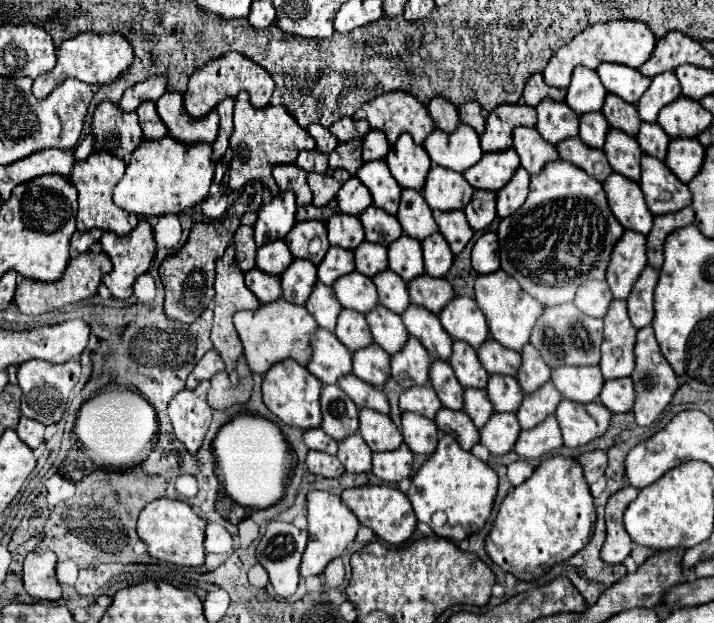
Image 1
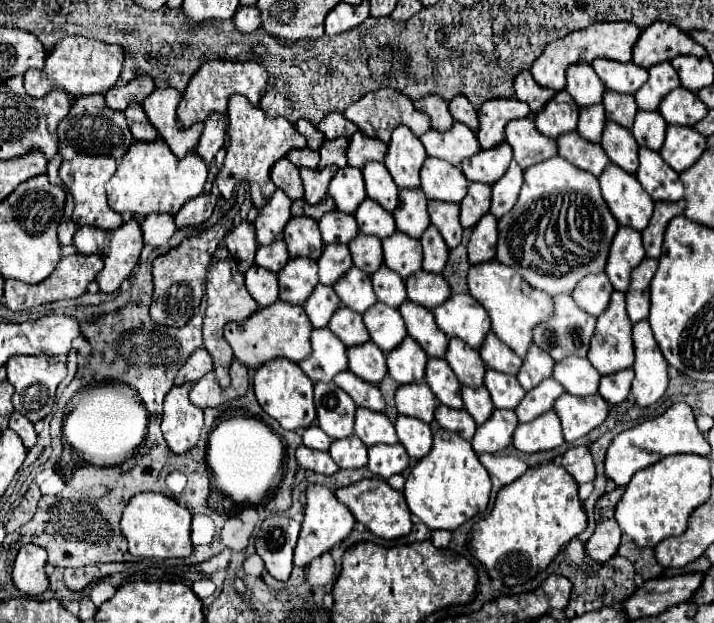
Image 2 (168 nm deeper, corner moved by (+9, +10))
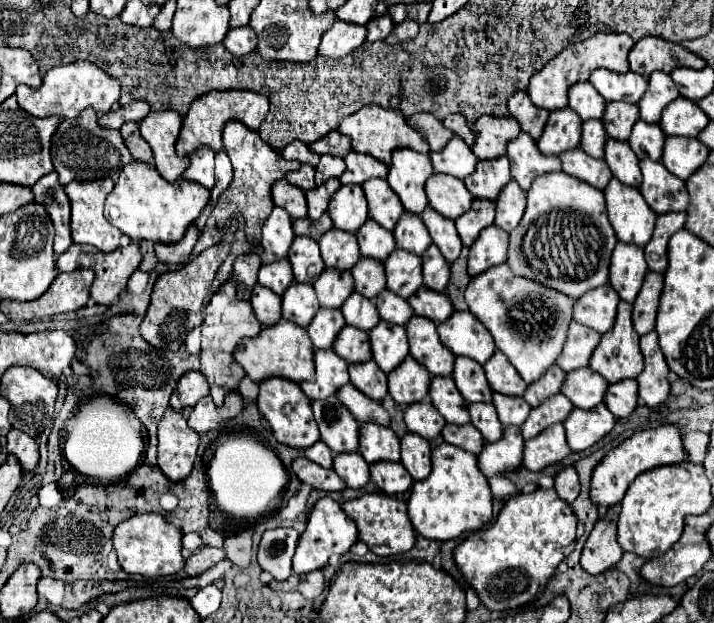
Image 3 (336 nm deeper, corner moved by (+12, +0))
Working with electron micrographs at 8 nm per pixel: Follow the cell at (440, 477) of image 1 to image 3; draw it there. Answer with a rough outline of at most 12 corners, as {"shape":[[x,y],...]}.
{"shape":[[442,443],[408,517],[434,541],[492,519],[476,455]]}

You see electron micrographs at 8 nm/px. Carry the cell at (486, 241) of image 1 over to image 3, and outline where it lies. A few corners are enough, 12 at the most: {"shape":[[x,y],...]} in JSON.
{"shape":[[480,231],[468,253],[468,275],[504,263],[508,233]]}

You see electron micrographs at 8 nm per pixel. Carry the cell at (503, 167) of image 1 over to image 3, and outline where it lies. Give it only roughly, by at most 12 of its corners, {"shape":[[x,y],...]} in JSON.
{"shape":[[508,159],[478,161],[464,179],[474,197],[494,201],[510,177]]}

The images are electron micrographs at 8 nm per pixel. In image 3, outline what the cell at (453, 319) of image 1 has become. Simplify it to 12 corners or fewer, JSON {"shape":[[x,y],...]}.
{"shape":[[454,311],[438,335],[454,355],[484,365],[496,349],[470,311]]}

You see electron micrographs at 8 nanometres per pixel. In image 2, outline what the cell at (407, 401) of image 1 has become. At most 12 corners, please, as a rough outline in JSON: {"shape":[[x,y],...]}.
{"shape":[[427,383],[401,385],[401,415],[431,423],[439,401]]}

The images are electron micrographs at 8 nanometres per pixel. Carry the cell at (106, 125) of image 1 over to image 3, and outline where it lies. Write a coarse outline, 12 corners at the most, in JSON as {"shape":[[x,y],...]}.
{"shape":[[88,107],[60,121],[60,183],[114,179],[132,161],[120,131]]}

